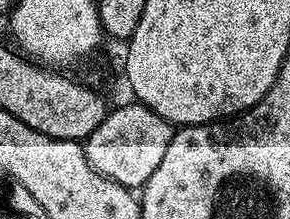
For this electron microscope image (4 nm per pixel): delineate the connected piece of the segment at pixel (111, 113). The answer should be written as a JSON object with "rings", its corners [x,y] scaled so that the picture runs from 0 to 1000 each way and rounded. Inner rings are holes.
{"rings":[[[462,457],[441,466],[441,484],[372,498],[362,548],[334,566],[328,598],[283,653],[283,676],[314,763],[348,804],[441,858],[490,858],[569,717],[597,580],[510,484]]]}

